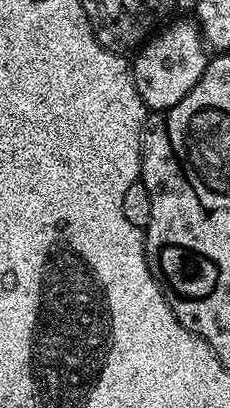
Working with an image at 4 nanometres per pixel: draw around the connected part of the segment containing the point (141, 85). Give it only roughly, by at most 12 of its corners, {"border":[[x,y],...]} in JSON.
{"border":[[197,24],[158,31],[132,61],[150,111],[177,104],[209,56]]}

